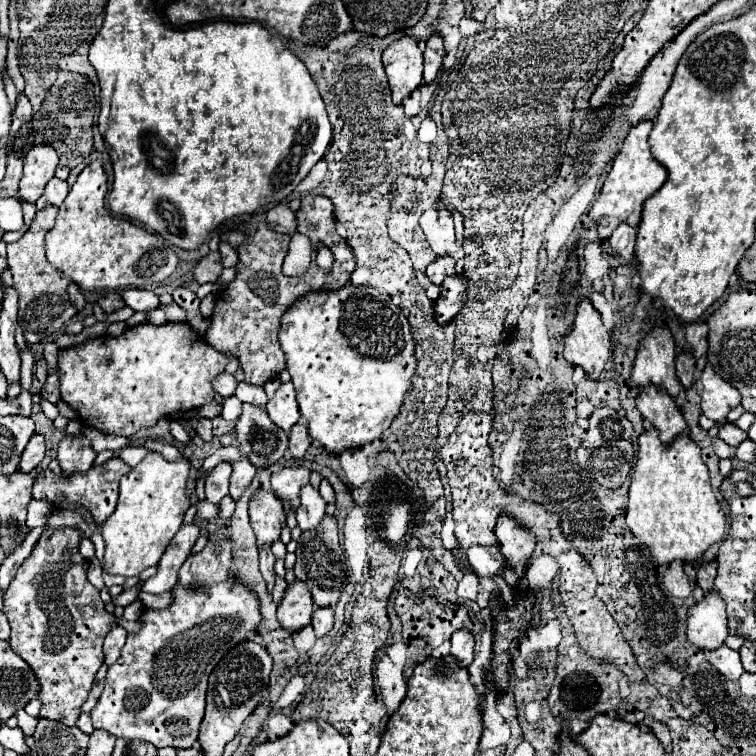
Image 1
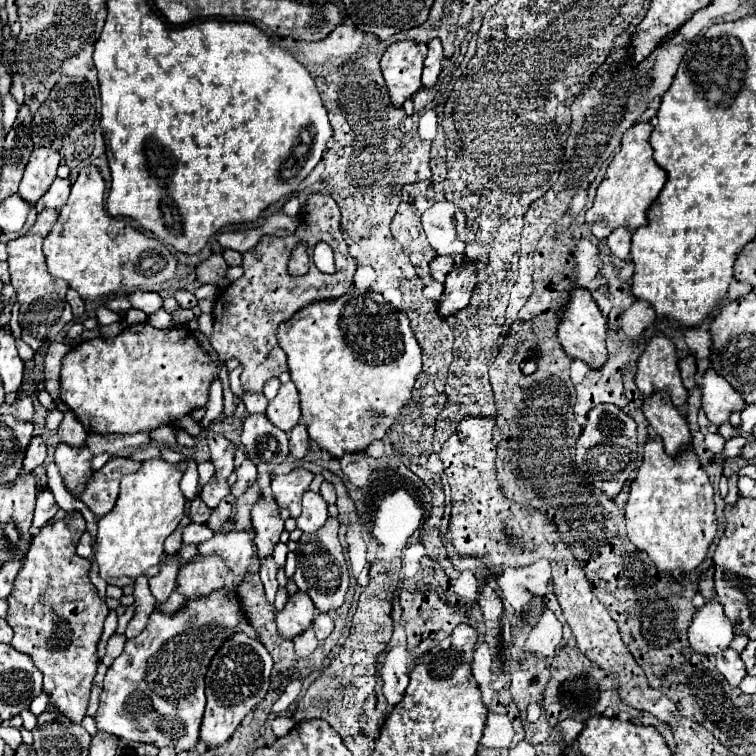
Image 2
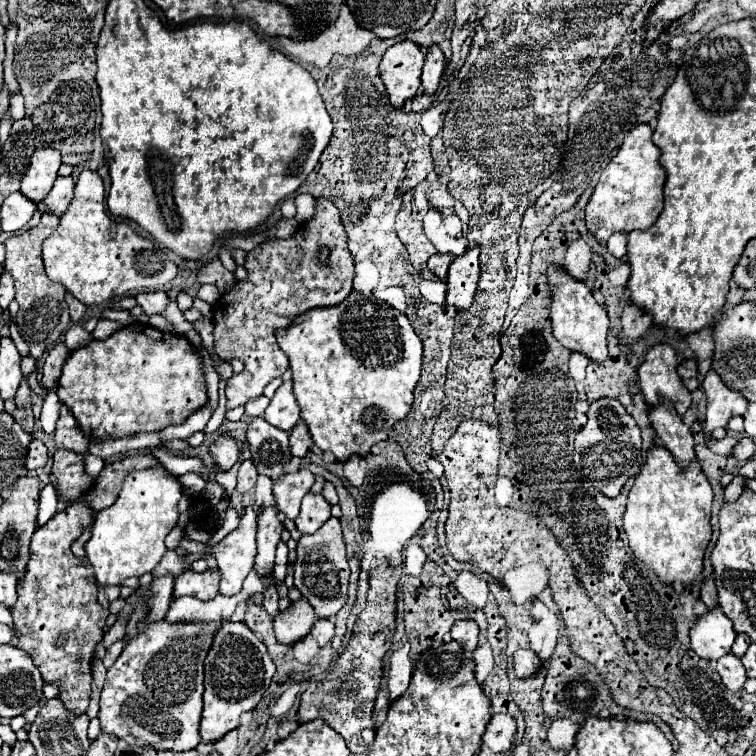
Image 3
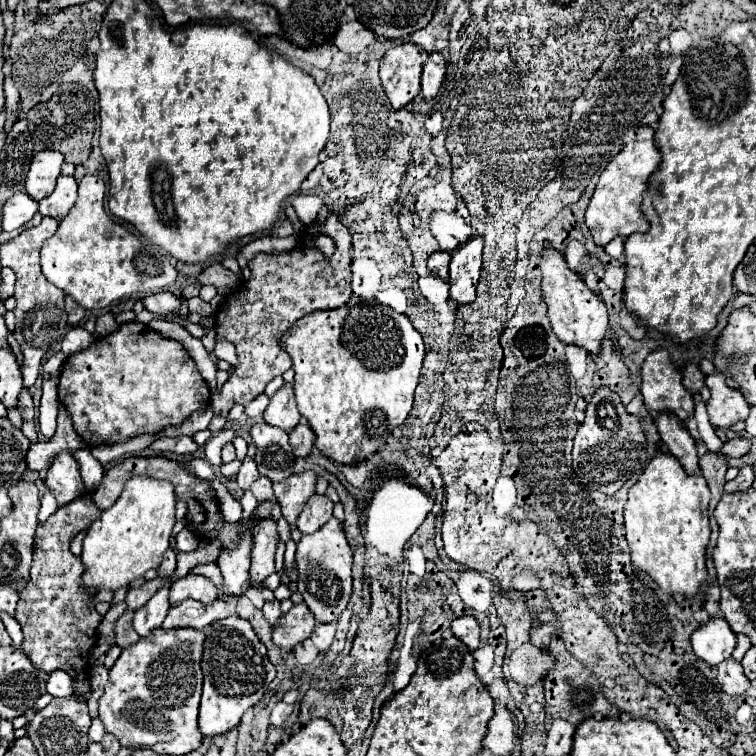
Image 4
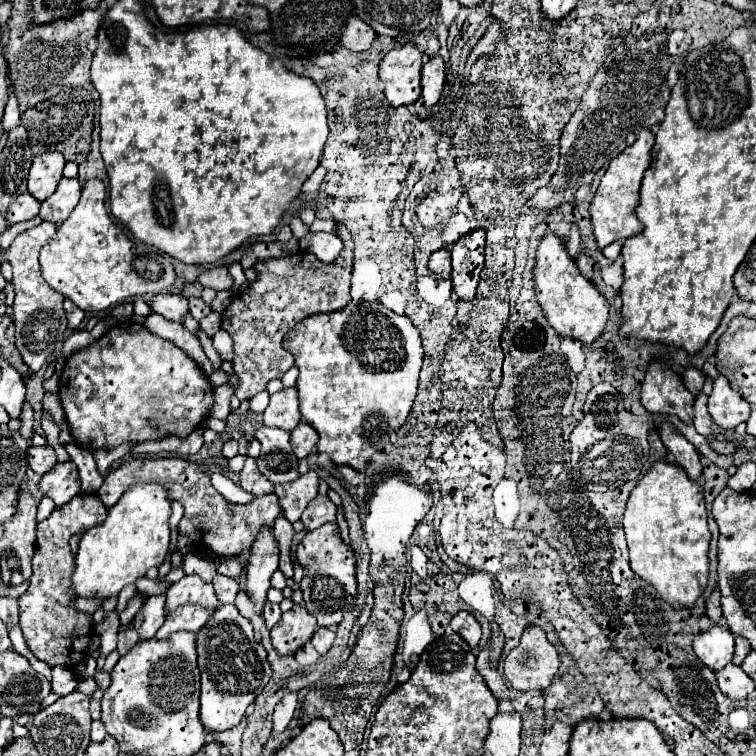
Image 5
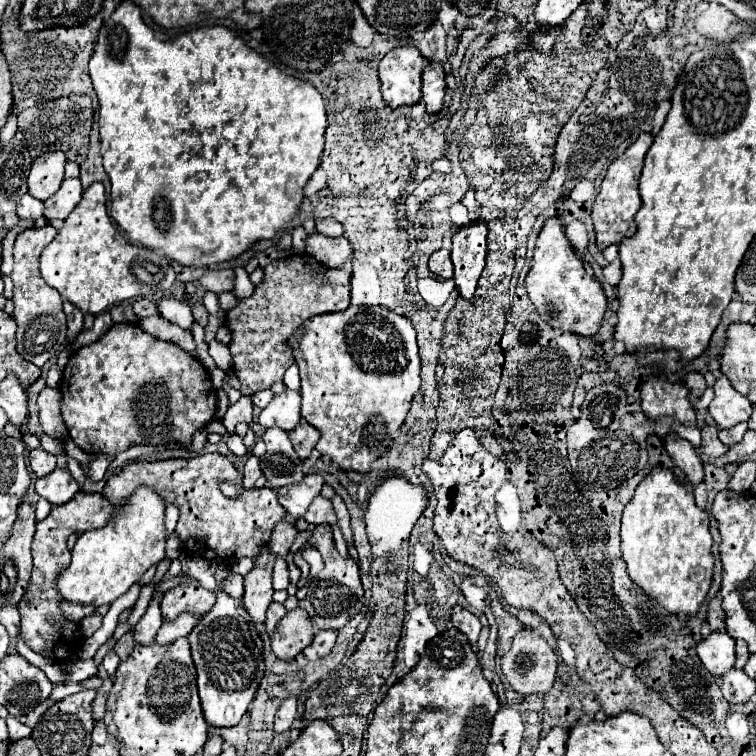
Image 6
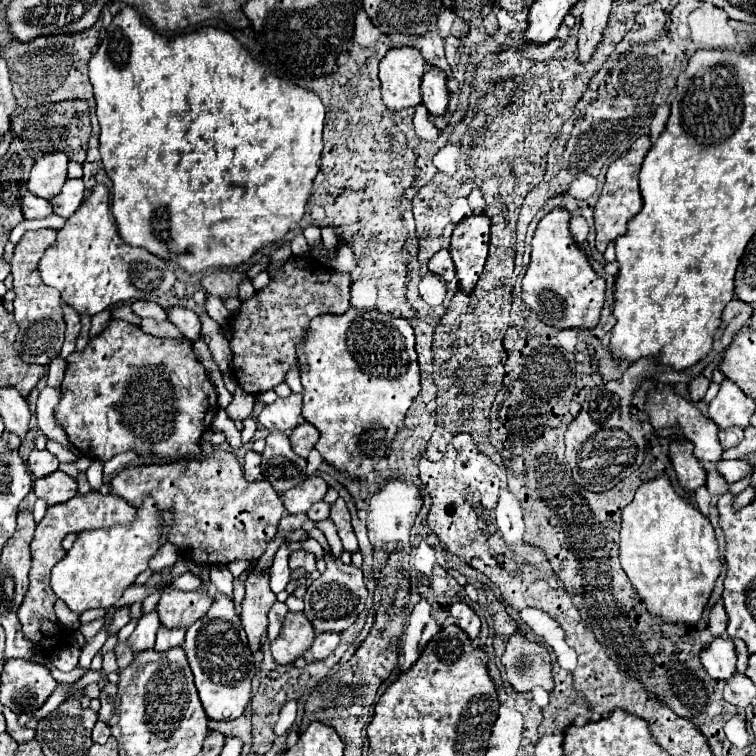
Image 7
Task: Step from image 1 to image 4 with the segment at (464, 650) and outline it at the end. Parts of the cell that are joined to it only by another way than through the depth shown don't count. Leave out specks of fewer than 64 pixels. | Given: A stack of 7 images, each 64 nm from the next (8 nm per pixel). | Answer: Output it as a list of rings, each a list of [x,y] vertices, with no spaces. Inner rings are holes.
[[[460,616],[452,622],[452,634],[458,636],[458,640],[462,640],[470,652],[474,652],[480,644],[480,626],[476,622],[476,618],[472,616]]]

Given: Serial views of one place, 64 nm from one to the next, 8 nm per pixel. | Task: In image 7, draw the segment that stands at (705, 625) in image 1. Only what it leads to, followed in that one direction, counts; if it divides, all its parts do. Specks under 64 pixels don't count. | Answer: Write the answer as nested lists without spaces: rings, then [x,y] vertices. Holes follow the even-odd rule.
[[[712,638],[712,642],[700,650],[700,660],[714,680],[728,680],[736,672],[734,642],[728,638]]]

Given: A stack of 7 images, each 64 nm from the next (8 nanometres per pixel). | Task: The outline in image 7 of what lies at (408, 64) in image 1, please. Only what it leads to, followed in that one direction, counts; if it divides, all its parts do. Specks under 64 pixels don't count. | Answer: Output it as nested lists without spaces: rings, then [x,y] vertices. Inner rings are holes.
[[[412,46],[392,48],[380,60],[382,100],[388,110],[414,108],[422,102],[420,82],[426,70],[426,60]]]

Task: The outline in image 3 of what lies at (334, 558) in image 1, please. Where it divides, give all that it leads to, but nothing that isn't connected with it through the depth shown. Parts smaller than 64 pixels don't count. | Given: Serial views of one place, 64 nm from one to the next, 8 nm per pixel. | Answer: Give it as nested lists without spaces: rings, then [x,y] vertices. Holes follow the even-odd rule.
[[[330,518],[314,534],[304,534],[298,540],[296,552],[298,552],[298,560],[296,560],[296,568],[294,568],[294,586],[312,604],[318,618],[332,618],[346,604],[348,576],[350,576],[340,520]]]

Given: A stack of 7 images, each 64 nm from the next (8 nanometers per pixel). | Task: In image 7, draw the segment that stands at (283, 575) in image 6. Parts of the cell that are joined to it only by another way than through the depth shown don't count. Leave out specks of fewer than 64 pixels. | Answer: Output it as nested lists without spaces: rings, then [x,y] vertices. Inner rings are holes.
[[[282,544],[274,556],[274,564],[270,568],[270,586],[278,594],[290,582],[290,568],[288,568],[288,544]]]

